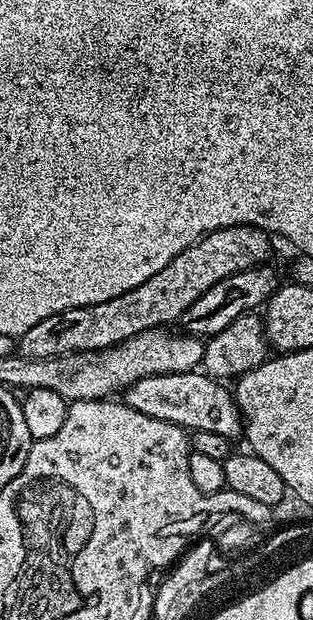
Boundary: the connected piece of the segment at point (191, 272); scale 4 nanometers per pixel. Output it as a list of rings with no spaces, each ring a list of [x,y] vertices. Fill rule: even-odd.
[[[230,226],[221,228],[217,232],[204,234],[199,241],[194,242],[181,256],[173,256],[157,276],[149,276],[145,284],[137,284],[137,288],[129,288],[129,292],[121,292],[121,296],[113,296],[113,300],[105,300],[101,304],[69,308],[65,312],[57,312],[57,316],[45,316],[41,324],[33,324],[29,332],[25,332],[17,339],[17,354],[21,358],[60,358],[66,354],[90,354],[93,350],[104,350],[110,346],[121,344],[133,336],[146,330],[158,330],[170,327],[182,319],[183,314],[217,280],[225,280],[225,276],[233,276],[242,270],[254,266],[262,266],[268,261],[271,254],[271,242],[267,231],[259,230],[256,226]]]

